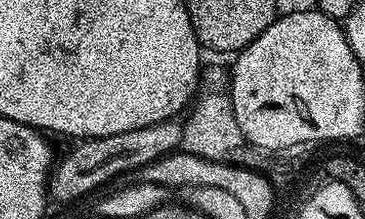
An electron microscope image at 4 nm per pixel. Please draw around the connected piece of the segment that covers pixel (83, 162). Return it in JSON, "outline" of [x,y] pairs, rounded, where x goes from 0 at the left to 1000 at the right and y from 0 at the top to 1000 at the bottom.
{"outline":[[[471,543],[395,589],[219,639],[208,658],[216,662],[208,680],[189,685],[164,735],[159,721],[148,740],[134,813],[134,863],[148,886],[186,900],[195,918],[255,877],[268,845],[282,845],[290,826],[353,785],[356,772],[389,776],[392,758],[436,731],[493,658],[493,584],[493,557]]]}

